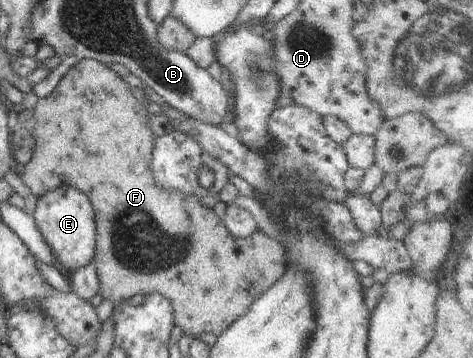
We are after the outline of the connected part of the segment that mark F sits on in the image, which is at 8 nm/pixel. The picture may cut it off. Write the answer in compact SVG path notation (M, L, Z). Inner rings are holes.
M84 59L76 66L73 66L61 78L50 95L38 99L36 106L27 114L26 119L35 140L35 146L32 157L24 165L24 173L20 175L20 178L22 178L24 184L30 188L32 193L38 197L46 191L52 190L54 186L59 187L65 184L77 188L88 197L95 212L97 226L96 248L92 261L100 283L99 292L102 298L110 300L116 306L124 300L130 300L137 293L159 293L171 302L175 325L180 326L183 333L185 332L193 338L196 338L196 336L198 338L202 332L212 332L212 334L220 336L237 318L244 316L250 310L252 303L259 296L262 296L276 281L282 278L282 275L287 270L285 250L280 242L260 230L246 238L234 238L216 213L207 206L201 205L199 197L196 195L185 195L175 190L162 190L156 182L151 169L151 156L156 136L150 130L148 118L147 108L141 101L136 99L133 88L120 75L117 75L110 66L103 62L94 59Z

